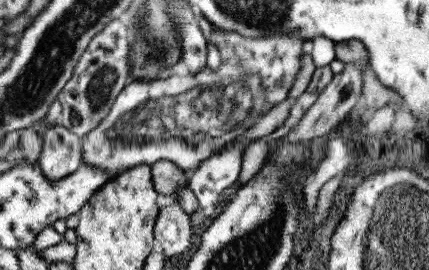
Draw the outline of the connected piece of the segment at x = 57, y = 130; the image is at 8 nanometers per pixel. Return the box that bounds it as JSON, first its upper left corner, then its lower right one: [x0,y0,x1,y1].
[38,122,82,182]

